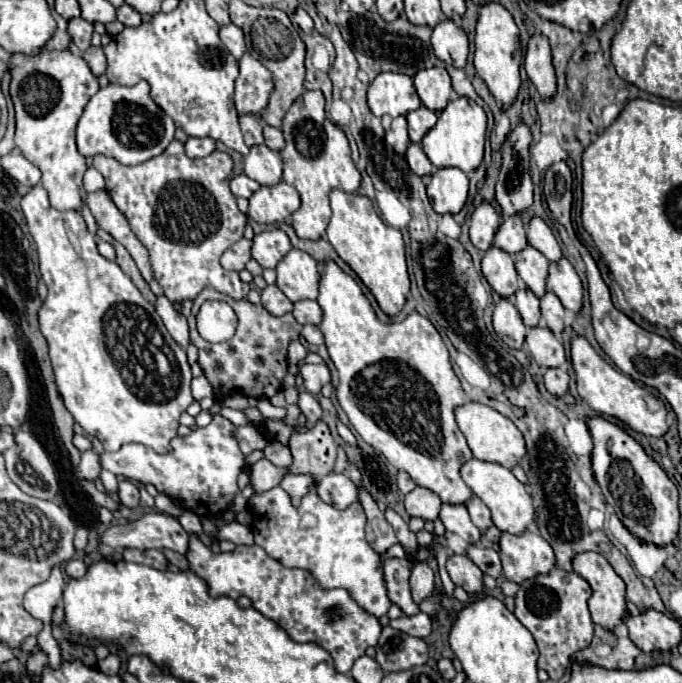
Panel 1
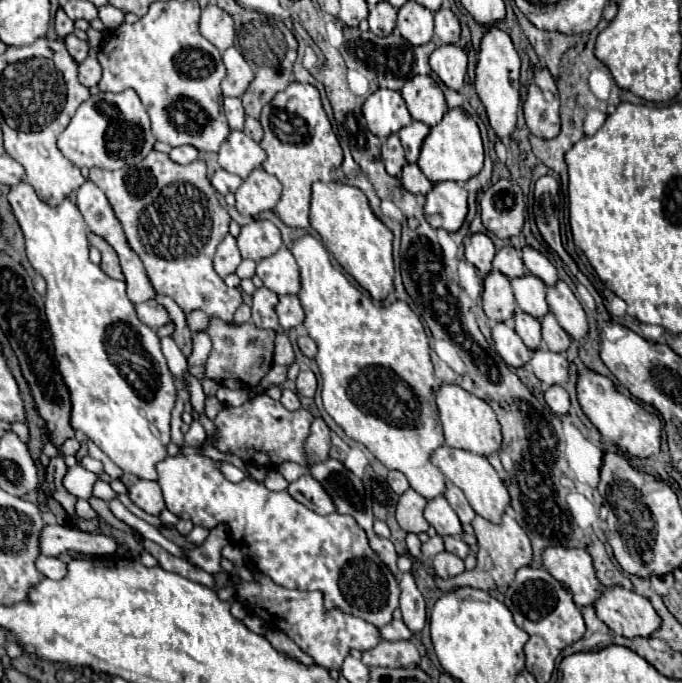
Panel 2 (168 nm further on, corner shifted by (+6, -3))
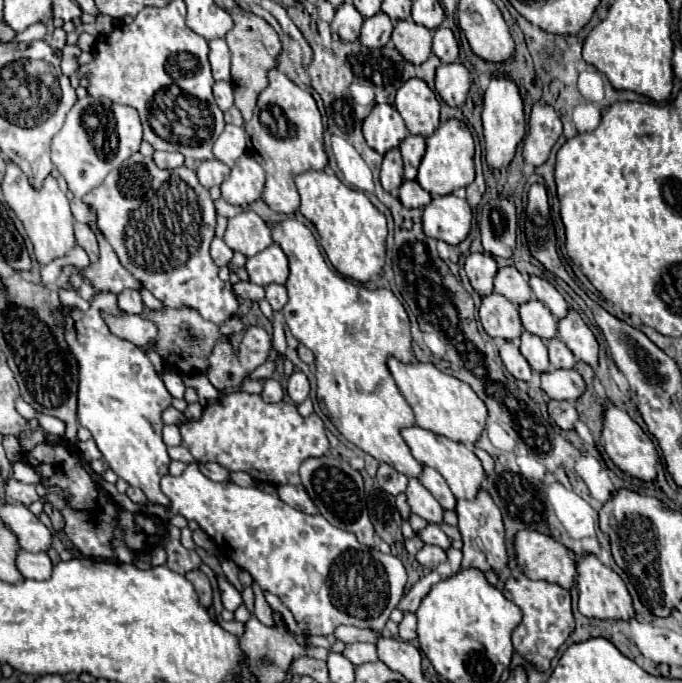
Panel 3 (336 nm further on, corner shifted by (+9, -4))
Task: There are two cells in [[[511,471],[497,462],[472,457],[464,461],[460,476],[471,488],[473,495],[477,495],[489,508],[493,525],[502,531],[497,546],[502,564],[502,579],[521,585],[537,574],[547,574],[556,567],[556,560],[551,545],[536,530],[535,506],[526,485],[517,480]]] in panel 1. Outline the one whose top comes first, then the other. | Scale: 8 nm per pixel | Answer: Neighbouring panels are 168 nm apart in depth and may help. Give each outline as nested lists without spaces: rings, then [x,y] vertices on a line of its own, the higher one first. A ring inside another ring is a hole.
[[[472,457],[464,461],[460,469],[460,476],[471,488],[473,495],[477,495],[489,508],[493,525],[500,531],[518,535],[523,533],[524,529],[536,525],[536,514],[534,502],[528,494],[526,485],[517,480],[511,471],[497,462],[487,462]]]
[[[535,526],[518,535],[501,532],[498,554],[502,564],[502,579],[521,585],[525,580],[547,574],[556,567],[555,554]]]

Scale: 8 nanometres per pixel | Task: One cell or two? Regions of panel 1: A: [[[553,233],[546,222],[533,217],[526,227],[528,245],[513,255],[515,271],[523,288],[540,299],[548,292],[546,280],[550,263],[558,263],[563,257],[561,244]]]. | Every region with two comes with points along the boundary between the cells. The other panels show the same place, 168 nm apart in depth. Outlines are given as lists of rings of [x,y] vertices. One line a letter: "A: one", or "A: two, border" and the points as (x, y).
A: two, border (527, 245), (531, 245), (549, 263)

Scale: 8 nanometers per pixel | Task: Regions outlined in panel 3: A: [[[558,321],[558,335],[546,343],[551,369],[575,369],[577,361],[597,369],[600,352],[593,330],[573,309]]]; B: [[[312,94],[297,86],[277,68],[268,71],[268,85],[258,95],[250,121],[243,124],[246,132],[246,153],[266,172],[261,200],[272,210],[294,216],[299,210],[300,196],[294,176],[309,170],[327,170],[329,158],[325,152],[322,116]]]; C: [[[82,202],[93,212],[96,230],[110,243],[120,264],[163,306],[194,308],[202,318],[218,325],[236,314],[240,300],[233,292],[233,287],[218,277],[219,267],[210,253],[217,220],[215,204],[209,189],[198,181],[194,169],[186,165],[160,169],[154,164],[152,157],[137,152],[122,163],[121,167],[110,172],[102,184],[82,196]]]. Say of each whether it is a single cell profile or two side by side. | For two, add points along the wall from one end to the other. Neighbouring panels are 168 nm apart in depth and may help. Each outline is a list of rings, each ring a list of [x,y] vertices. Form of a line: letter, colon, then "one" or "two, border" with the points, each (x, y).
A: two, border (557, 336), (567, 348), (577, 360)
B: one
C: one

